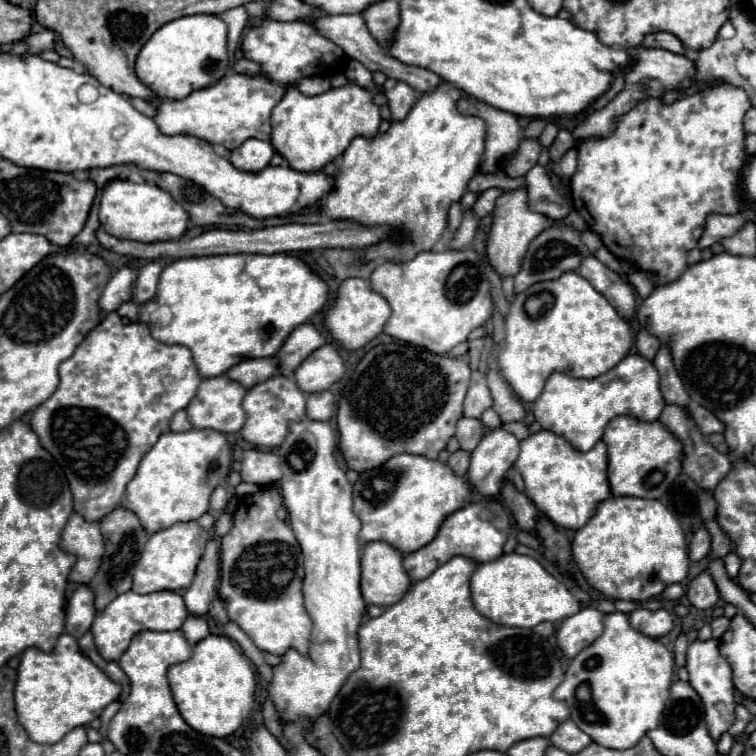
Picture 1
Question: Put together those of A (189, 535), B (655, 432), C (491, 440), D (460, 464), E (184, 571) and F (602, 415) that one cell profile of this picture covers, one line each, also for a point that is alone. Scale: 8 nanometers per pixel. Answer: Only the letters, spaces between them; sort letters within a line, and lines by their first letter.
A E
B
C
D
F

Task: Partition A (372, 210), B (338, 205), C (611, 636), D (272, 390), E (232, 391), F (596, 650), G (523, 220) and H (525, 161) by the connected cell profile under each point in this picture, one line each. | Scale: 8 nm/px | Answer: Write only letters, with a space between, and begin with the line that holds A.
A B
C F
D
E
G
H

